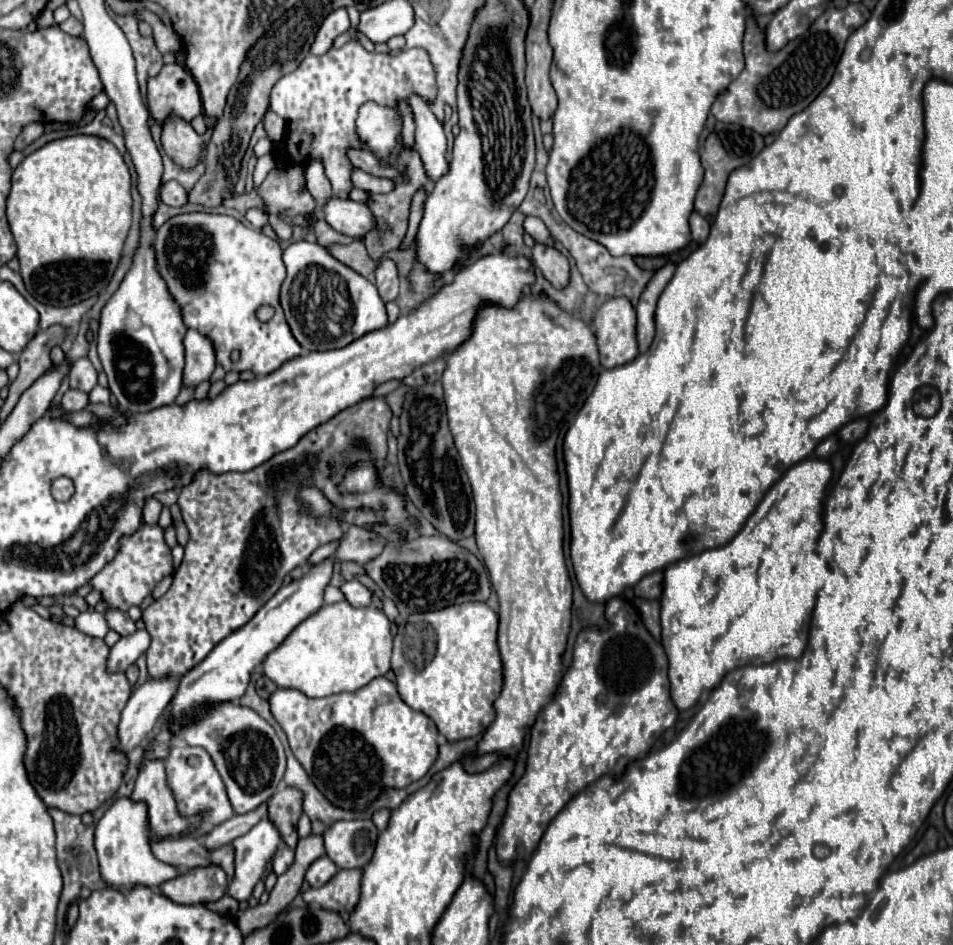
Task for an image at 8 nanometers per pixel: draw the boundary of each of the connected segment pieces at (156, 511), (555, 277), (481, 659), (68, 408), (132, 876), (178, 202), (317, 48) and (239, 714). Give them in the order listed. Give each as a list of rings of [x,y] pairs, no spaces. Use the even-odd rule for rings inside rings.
[[[146,498],[146,504],[144,504],[144,522],[146,524],[156,524],[158,518],[160,518],[160,510],[162,510],[162,504],[156,498]]]
[[[536,242],[532,248],[532,258],[534,258],[534,266],[544,274],[546,280],[552,282],[554,288],[564,288],[568,284],[568,276],[570,276],[568,258],[562,252],[558,252],[554,246]]]
[[[468,602],[408,616],[406,622],[398,626],[398,634],[394,638],[392,670],[396,672],[396,686],[402,700],[410,708],[430,716],[436,722],[438,732],[448,742],[472,738],[484,732],[496,718],[494,700],[504,684],[502,658],[498,650],[498,614],[492,612],[486,602]]]
[[[68,390],[62,398],[62,408],[64,408],[64,414],[62,418],[68,418],[68,414],[72,412],[80,412],[88,406],[88,394],[86,392],[80,392],[80,390]]]
[[[130,798],[116,800],[106,814],[98,820],[94,832],[94,848],[98,854],[100,876],[102,880],[118,888],[122,894],[128,894],[134,886],[160,886],[166,880],[172,880],[180,874],[178,866],[160,862],[148,844],[148,816],[144,804],[136,804]]]
[[[170,180],[162,184],[160,198],[168,206],[184,206],[188,202],[188,192],[176,180]]]
[[[338,8],[334,10],[320,26],[320,30],[316,32],[316,38],[314,38],[314,44],[310,48],[310,54],[314,56],[322,56],[334,42],[334,38],[342,32],[346,32],[350,28],[350,18],[346,14],[344,8]]]
[[[238,702],[212,704],[202,710],[198,722],[184,728],[174,726],[172,730],[178,740],[186,740],[190,746],[202,746],[212,756],[236,814],[246,814],[258,808],[278,790],[286,770],[284,746],[274,728],[254,710],[240,706]]]

